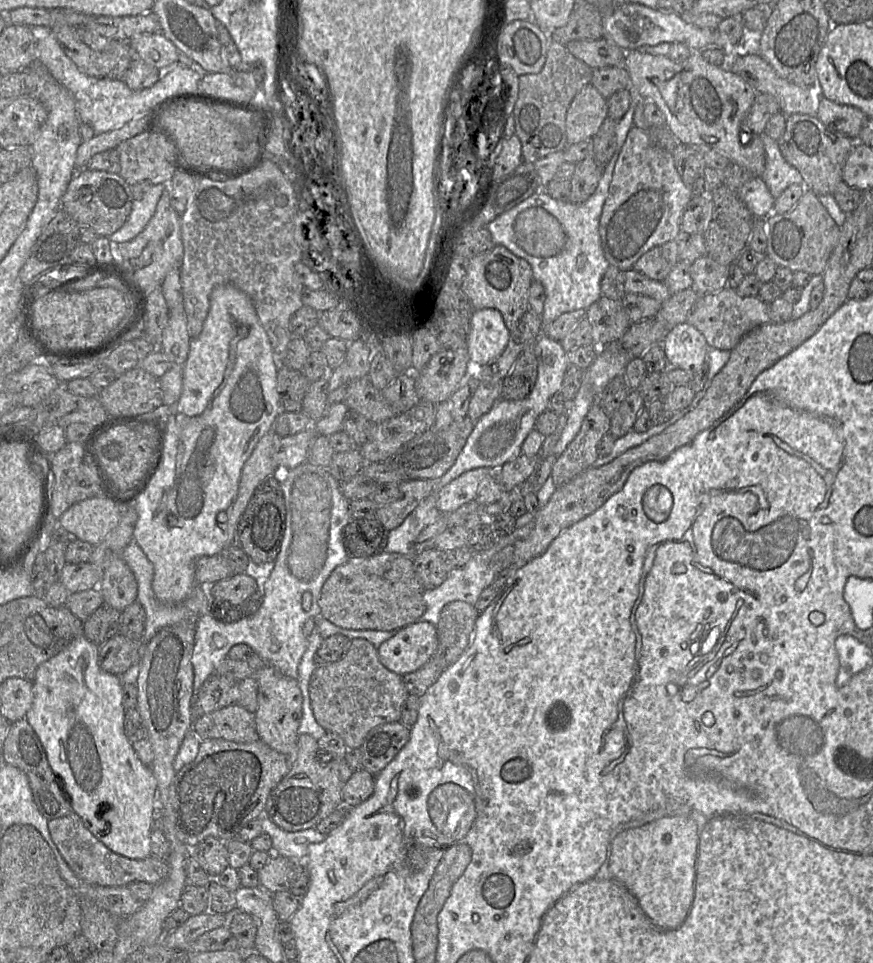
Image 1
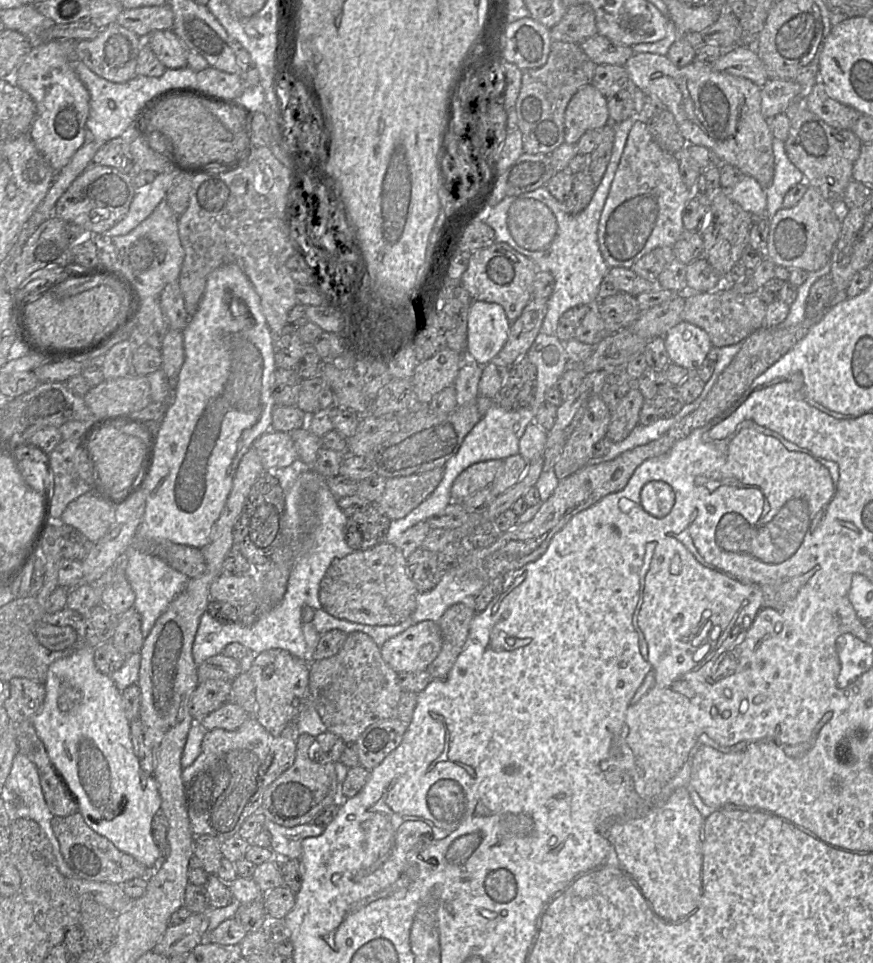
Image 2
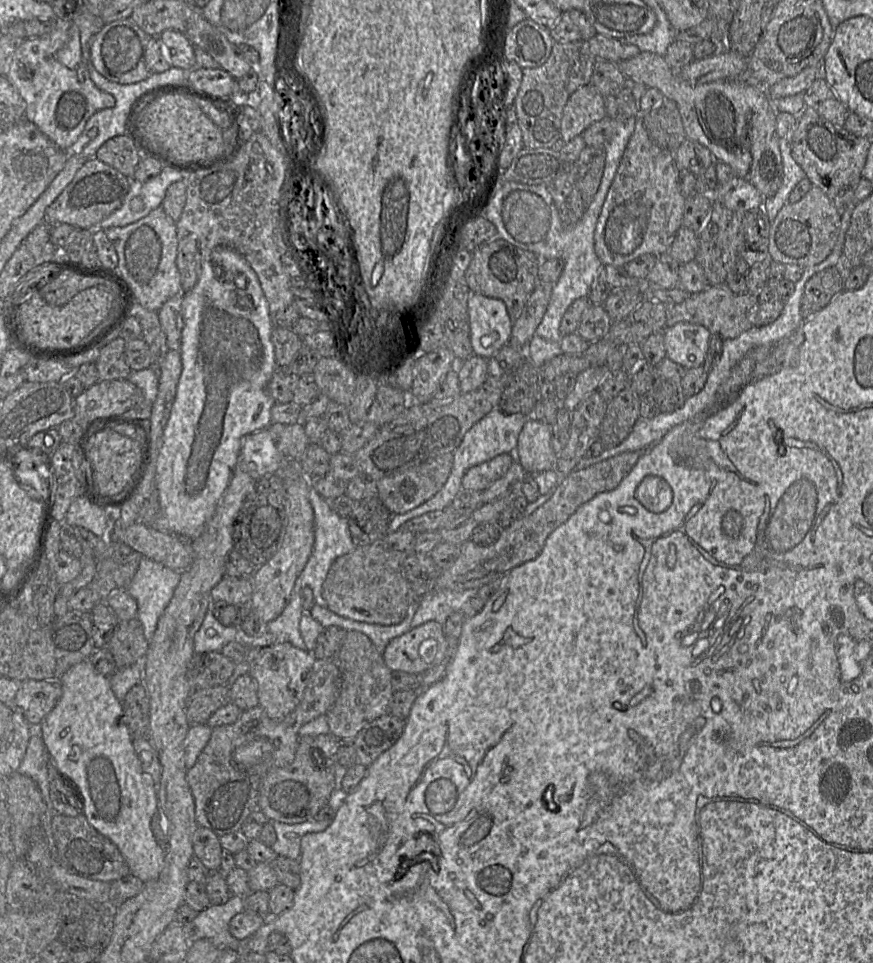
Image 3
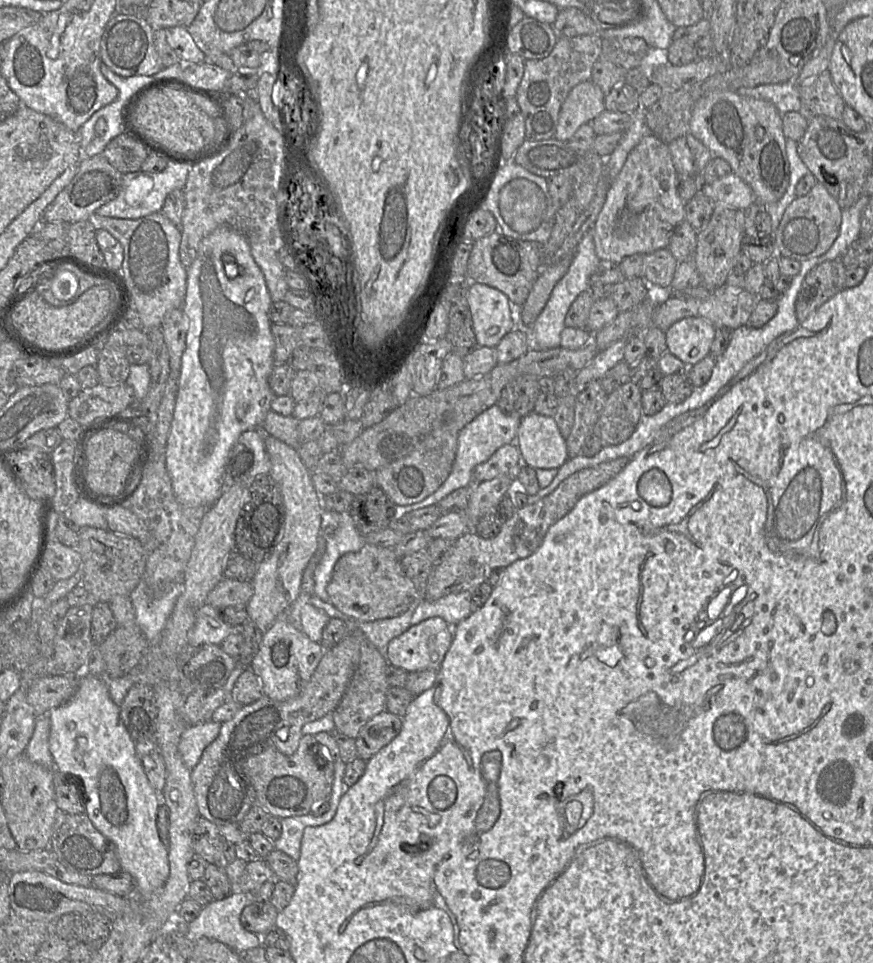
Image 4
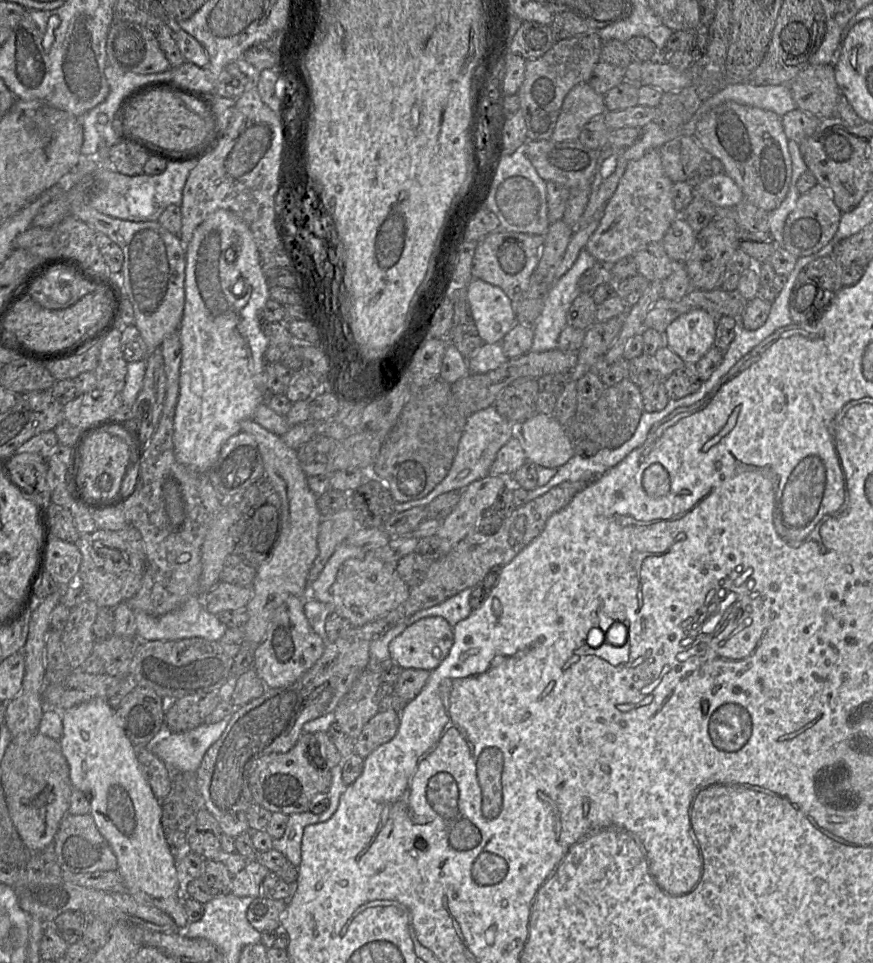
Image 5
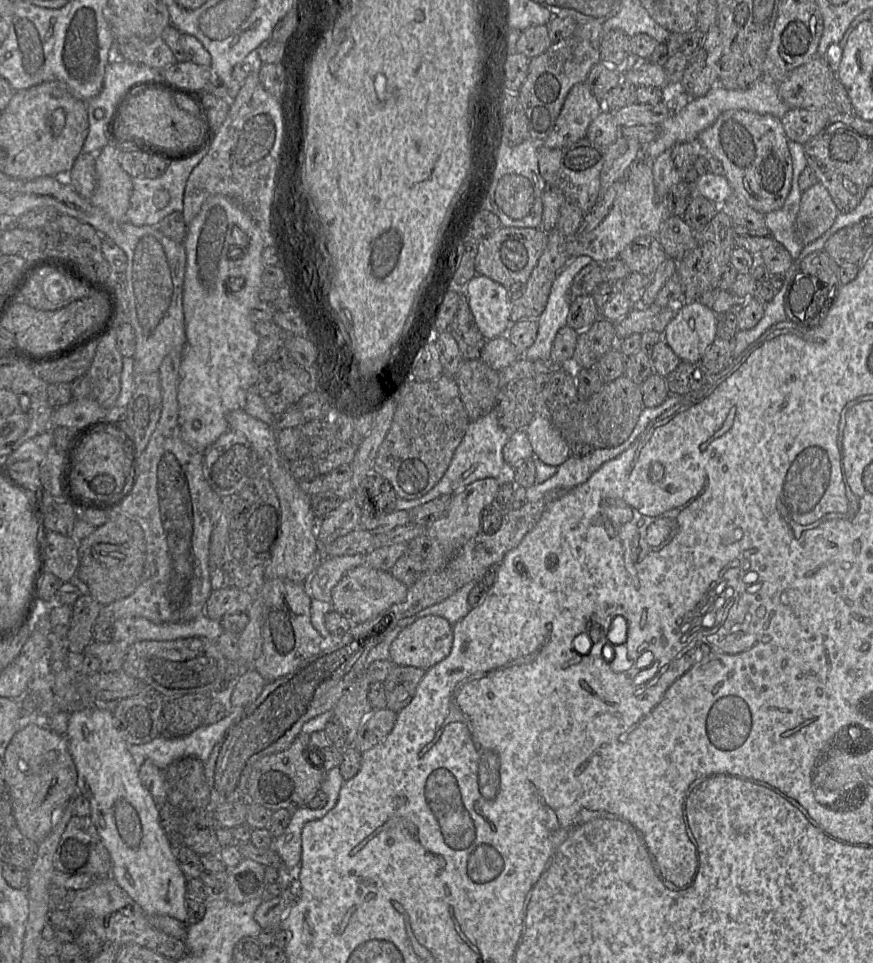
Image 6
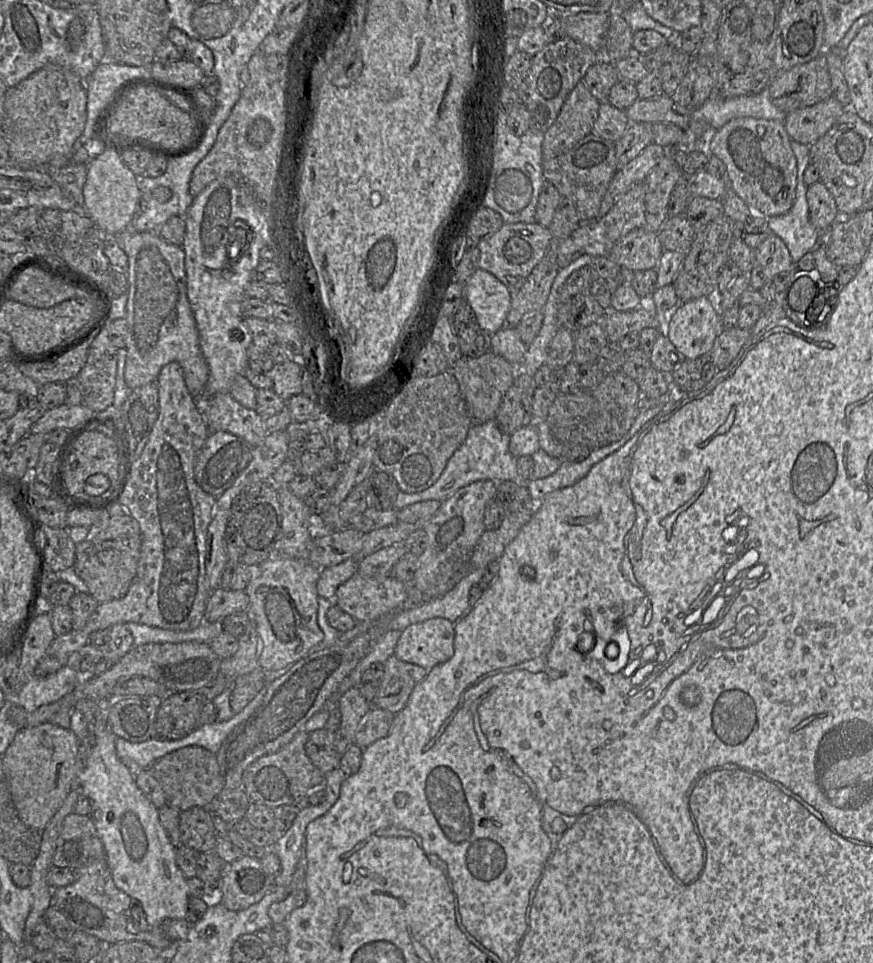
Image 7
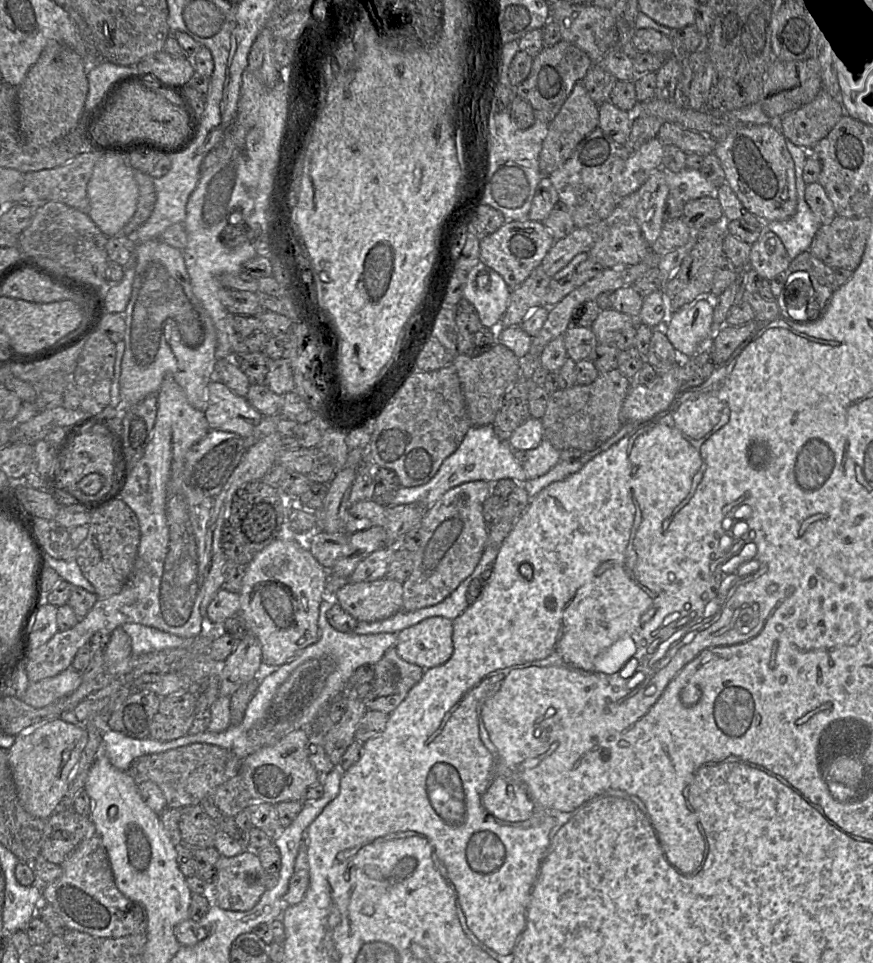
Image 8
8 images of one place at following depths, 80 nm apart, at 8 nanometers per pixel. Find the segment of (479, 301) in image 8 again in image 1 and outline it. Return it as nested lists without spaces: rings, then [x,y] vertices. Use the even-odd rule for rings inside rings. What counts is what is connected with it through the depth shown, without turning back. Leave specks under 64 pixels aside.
[[[492,308],[474,310],[467,338],[471,369],[489,366],[504,351],[510,337],[501,313]]]

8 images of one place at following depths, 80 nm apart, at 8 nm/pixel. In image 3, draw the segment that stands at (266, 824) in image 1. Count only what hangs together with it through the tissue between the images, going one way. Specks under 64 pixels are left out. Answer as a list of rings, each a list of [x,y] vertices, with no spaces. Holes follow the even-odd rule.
[[[331,818],[320,822],[310,820],[299,824],[272,822],[277,838],[271,848],[277,856],[299,861],[302,837],[307,833],[324,831],[332,820]]]

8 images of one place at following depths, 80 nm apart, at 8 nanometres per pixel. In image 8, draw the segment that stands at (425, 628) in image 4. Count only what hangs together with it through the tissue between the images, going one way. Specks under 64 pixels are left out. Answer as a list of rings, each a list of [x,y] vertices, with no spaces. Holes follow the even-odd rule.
[[[435,616],[400,631],[396,651],[405,661],[430,669],[446,663],[453,654],[453,621]]]

